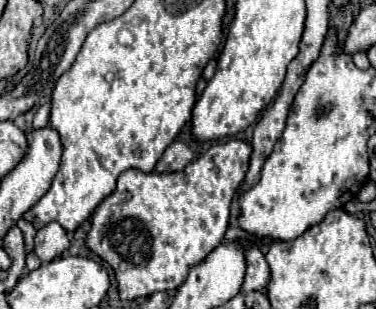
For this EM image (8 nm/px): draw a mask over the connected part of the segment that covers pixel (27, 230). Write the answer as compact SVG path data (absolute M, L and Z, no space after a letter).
M19 220L17 226L21 228L23 238L25 238L25 254L31 254L31 252L33 252L33 238L35 238L37 230L35 230L27 220Z

